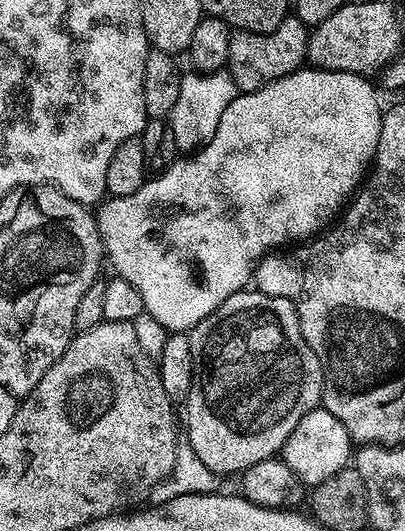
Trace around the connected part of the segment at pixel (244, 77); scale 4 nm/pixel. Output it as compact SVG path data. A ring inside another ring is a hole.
M288 17L269 33L235 31L229 41L226 70L230 71L236 88L246 93L256 91L286 75L292 75L304 66L307 54L308 24L298 17Z

